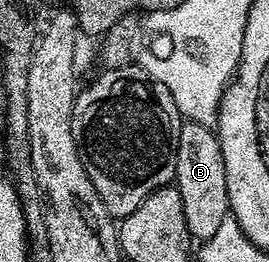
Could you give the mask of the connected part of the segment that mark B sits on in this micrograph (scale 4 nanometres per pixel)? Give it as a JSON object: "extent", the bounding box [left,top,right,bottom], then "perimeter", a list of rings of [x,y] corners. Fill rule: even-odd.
{"extent":[175,121,229,242],"perimeter":[[[185,121],[180,130],[177,148],[177,174],[175,187],[181,196],[184,207],[184,220],[188,223],[191,237],[198,242],[208,241],[220,230],[222,222],[229,217],[229,200],[227,198],[227,171],[224,170],[223,152],[220,150],[217,133],[206,127],[201,121]]]}

